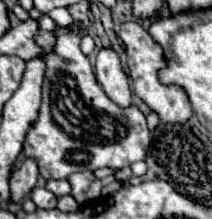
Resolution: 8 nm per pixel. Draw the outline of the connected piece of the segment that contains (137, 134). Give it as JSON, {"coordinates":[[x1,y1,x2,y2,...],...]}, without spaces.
{"coordinates":[[73,24,71,30,57,30,57,48,53,50,53,56,47,56,39,118,23,144,25,156,37,162,39,174,45,180,61,180,75,172,103,166,131,166,137,160,145,160,151,144,143,112,137,106,117,108,117,104,105,96,101,84,97,84,93,66,79,50,81,36,77,24]]}

